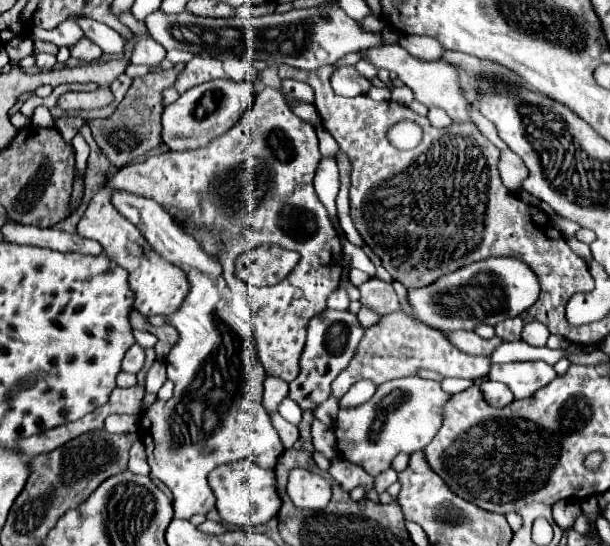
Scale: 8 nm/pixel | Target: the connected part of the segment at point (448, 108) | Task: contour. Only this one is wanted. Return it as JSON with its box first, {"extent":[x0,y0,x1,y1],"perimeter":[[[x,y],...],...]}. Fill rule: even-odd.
{"extent":[366,43,470,121],"perimeter":[[[394,43],[394,45],[382,45],[382,47],[374,47],[370,51],[366,51],[366,61],[370,61],[376,69],[388,69],[392,73],[396,73],[406,87],[412,89],[414,99],[420,101],[426,107],[440,107],[444,109],[452,121],[470,121],[470,103],[464,99],[460,81],[458,81],[458,73],[454,69],[452,63],[438,59],[438,61],[420,61],[416,57],[412,57],[402,45]]]}

